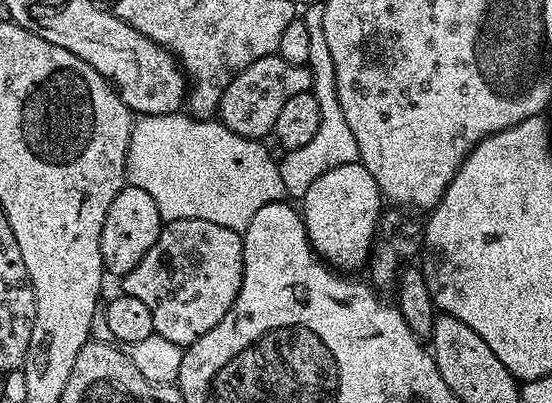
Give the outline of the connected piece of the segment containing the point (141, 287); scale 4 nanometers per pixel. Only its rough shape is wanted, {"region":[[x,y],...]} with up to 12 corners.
{"region":[[168,221],[120,291],[182,346],[223,322],[242,233]]}

